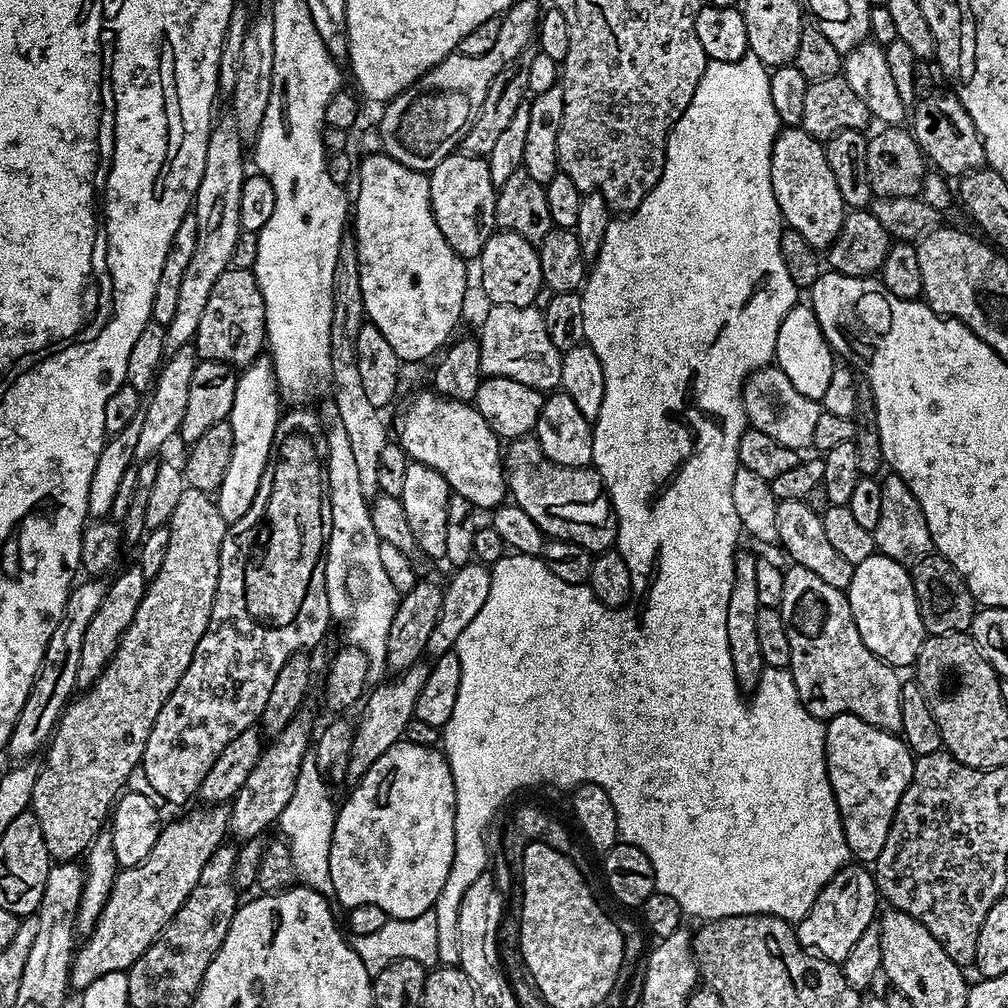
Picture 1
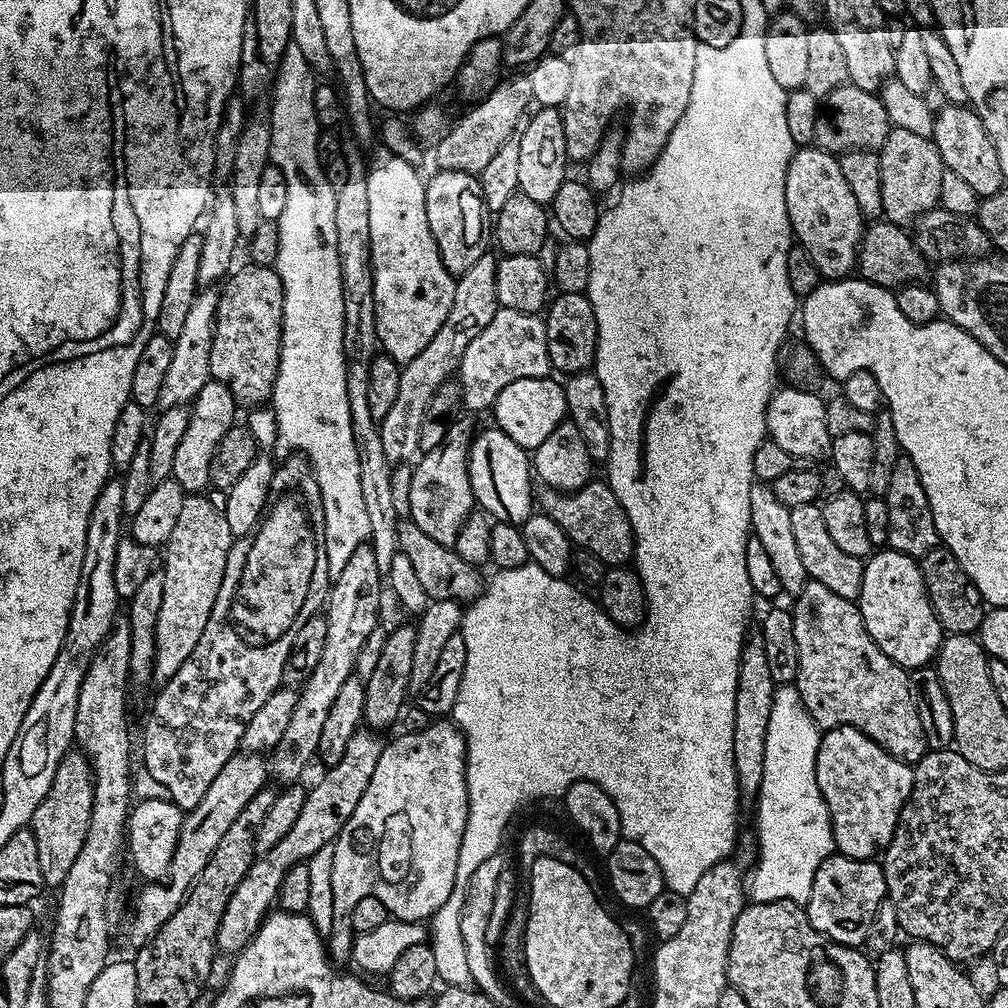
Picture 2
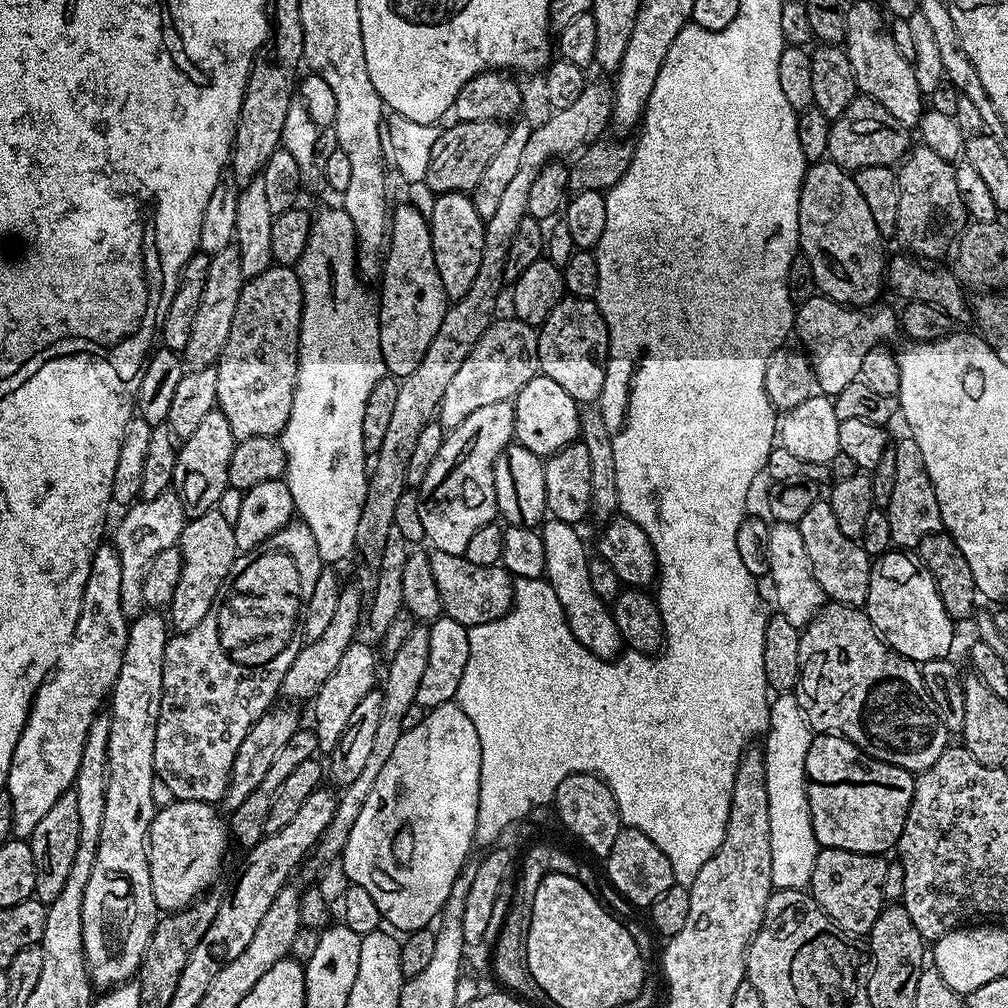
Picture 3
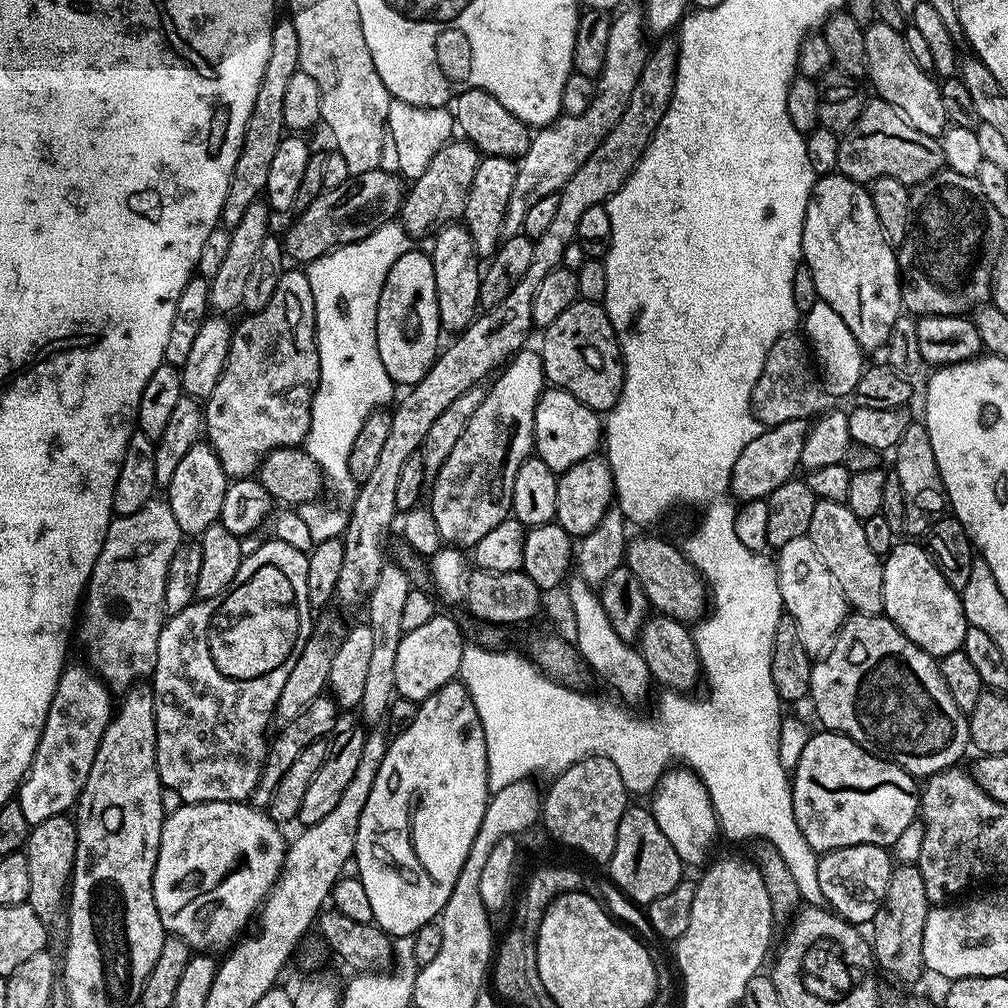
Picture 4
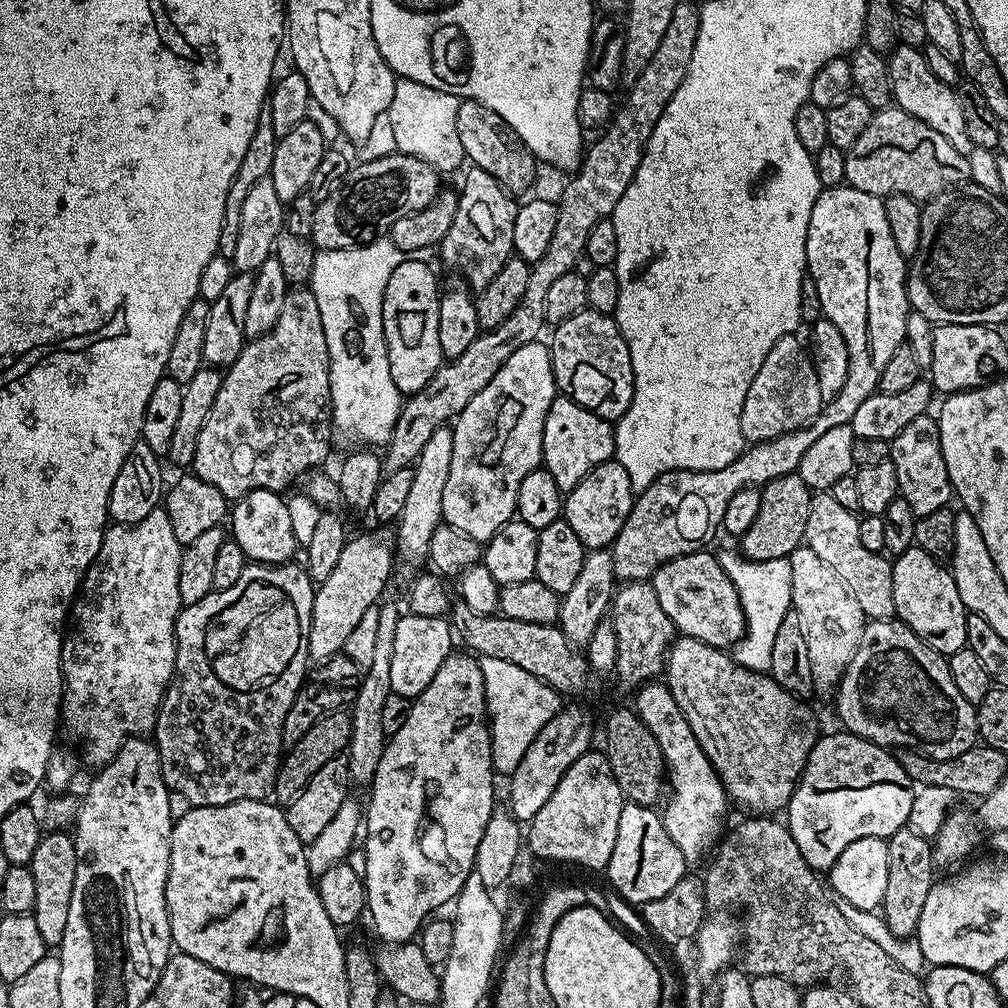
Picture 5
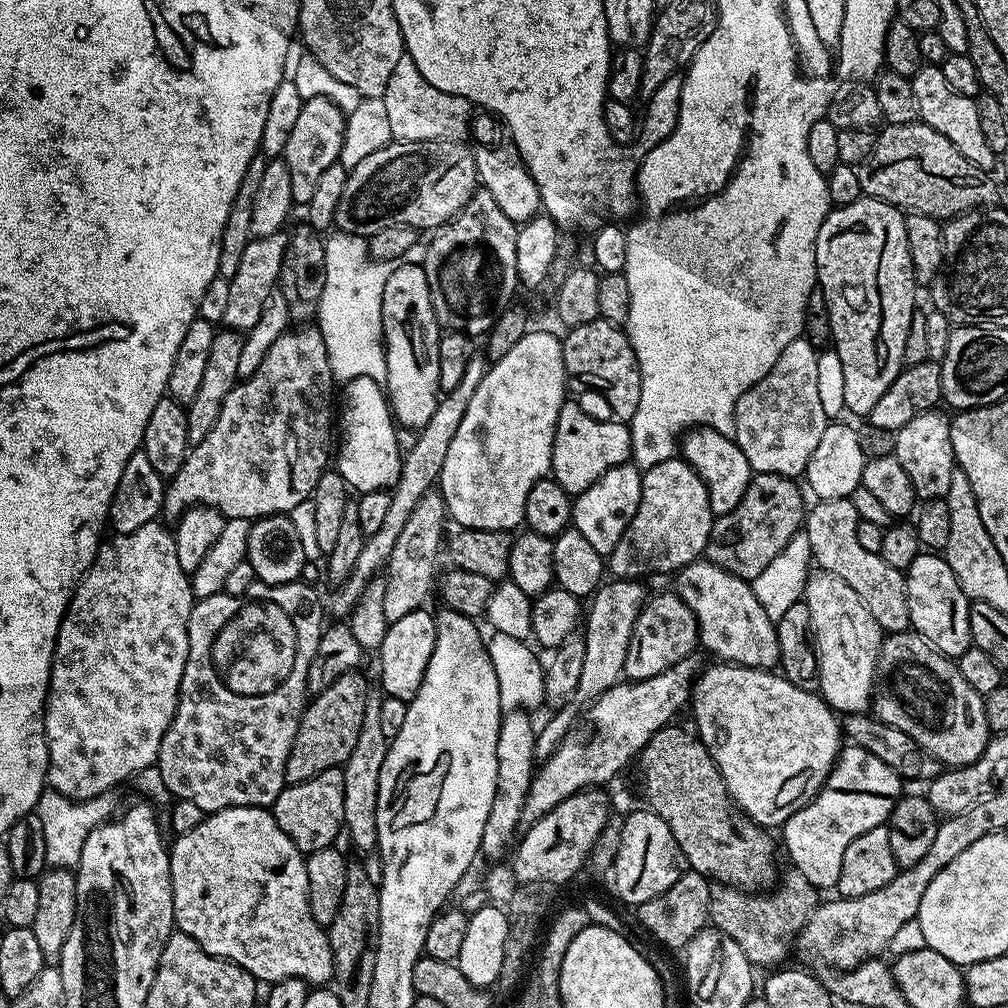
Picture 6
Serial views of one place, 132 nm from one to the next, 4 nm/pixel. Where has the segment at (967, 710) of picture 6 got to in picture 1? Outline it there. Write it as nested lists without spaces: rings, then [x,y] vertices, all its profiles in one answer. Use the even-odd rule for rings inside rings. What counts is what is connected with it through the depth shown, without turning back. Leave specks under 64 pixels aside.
[[[799,566],[785,567],[784,581],[786,590],[779,610],[790,637],[790,671],[794,686],[798,686],[798,698],[806,710],[822,722],[849,712],[870,722],[870,726],[899,733],[902,726],[901,673],[866,650],[866,642],[862,642],[862,634],[858,634],[858,626],[854,626],[847,591],[822,582],[818,574]]]

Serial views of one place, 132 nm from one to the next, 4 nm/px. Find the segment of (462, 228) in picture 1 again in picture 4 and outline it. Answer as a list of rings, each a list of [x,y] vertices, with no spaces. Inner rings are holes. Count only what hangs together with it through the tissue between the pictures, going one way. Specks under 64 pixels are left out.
[[[463,223],[447,224],[431,241],[430,255],[434,266],[434,290],[438,302],[438,318],[445,333],[459,334],[471,326],[480,308],[482,264],[476,254],[474,238]]]

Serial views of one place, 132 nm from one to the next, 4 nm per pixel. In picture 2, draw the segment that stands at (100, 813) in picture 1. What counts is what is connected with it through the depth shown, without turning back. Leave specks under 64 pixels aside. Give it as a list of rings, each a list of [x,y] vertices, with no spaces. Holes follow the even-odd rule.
[[[188,494],[182,502],[182,511],[178,513],[178,526],[170,534],[167,544],[162,548],[162,610],[158,610],[158,626],[156,627],[156,667],[154,676],[157,681],[168,680],[190,658],[194,646],[198,646],[198,638],[202,638],[202,630],[206,630],[206,622],[210,618],[210,610],[218,598],[218,590],[222,586],[222,578],[226,574],[226,558],[230,554],[234,537],[230,530],[230,522],[222,512],[210,506],[207,495]],[[69,750],[62,762],[58,762],[54,782],[46,798],[42,798],[38,810],[34,810],[30,825],[34,842],[38,842],[38,866],[42,869],[42,878],[49,889],[59,889],[66,874],[70,874],[70,866],[74,866],[74,858],[78,858],[78,850],[82,850],[82,842],[86,842],[90,806],[94,806],[92,768],[83,752]]]

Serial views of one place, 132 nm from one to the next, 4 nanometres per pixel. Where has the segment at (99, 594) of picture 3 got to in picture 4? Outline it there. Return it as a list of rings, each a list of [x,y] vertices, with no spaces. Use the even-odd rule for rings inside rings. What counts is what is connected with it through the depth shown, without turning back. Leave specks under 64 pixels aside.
[[[69,663],[60,675],[38,750],[30,762],[28,773],[24,775],[24,781],[20,783],[18,799],[30,826],[46,822],[46,818],[65,815],[77,807],[90,766],[94,766],[96,761],[98,746],[114,715],[114,702],[110,700],[112,694],[108,686],[91,667],[81,664]]]

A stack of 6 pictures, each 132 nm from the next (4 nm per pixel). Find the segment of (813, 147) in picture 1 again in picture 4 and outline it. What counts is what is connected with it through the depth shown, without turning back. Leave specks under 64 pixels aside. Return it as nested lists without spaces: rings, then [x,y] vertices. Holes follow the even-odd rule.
[[[839,174],[821,175],[812,187],[812,196],[806,206],[806,218],[802,230],[802,246],[800,247],[803,263],[812,269],[814,286],[817,293],[824,294],[828,284],[852,284],[844,288],[834,299],[834,307],[838,318],[846,322],[850,334],[860,344],[865,353],[875,348],[883,349],[887,345],[892,327],[896,319],[902,315],[900,298],[900,265],[897,249],[884,237],[878,214],[875,213],[871,191],[857,180],[851,180]]]

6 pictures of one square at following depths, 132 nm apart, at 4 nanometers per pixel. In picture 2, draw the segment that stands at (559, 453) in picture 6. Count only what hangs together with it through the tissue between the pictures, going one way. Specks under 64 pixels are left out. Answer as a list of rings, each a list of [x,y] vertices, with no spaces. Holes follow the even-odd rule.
[[[551,375],[538,378],[518,378],[518,382],[510,382],[510,386],[502,386],[502,394],[498,394],[496,403],[492,405],[491,415],[496,415],[495,427],[500,428],[518,446],[526,450],[535,450],[554,434],[554,430],[568,416],[564,385]]]

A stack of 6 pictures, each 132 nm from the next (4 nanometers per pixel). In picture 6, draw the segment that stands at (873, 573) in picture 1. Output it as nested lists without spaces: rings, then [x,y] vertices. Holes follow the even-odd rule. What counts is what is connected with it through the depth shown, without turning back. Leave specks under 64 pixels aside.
[[[919,554],[910,562],[904,581],[910,606],[911,631],[917,632],[943,656],[958,658],[966,654],[966,650],[973,647],[968,613],[970,601],[962,586],[958,586],[958,578],[954,578],[954,570],[950,570],[943,555]]]

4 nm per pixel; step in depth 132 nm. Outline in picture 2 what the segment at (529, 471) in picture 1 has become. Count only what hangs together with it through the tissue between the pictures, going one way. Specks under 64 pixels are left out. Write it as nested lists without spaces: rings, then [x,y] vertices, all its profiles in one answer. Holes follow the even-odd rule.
[[[593,478],[577,492],[555,492],[553,488],[544,488],[541,493],[538,496],[539,507],[554,518],[558,526],[562,526],[576,548],[598,554],[605,566],[624,566],[633,559],[634,537],[630,518],[626,518],[622,502],[618,502],[614,490],[603,479]]]

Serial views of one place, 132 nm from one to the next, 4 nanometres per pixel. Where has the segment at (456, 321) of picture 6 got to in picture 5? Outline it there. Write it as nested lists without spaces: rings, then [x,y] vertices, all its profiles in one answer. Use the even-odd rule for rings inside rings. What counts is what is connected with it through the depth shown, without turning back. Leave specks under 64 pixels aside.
[[[472,166],[464,176],[464,185],[458,188],[460,201],[458,214],[454,214],[454,223],[446,230],[446,238],[440,241],[438,253],[448,268],[464,275],[463,283],[469,289],[481,290],[490,286],[490,280],[508,257],[513,255],[514,218],[517,201],[486,170]]]

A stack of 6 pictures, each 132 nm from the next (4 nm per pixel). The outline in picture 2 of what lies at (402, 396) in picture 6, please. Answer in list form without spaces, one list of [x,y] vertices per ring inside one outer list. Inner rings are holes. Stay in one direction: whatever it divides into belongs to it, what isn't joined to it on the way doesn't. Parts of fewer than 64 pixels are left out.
[[[380,150],[376,157],[367,161],[367,200],[370,201],[370,258],[372,259],[372,297],[376,315],[376,338],[383,355],[389,356],[403,366],[410,363],[426,345],[430,338],[442,330],[446,314],[450,314],[450,302],[454,302],[456,281],[438,254],[438,242],[430,234],[430,222],[426,222],[425,177],[419,176],[417,165],[398,158],[392,152]]]

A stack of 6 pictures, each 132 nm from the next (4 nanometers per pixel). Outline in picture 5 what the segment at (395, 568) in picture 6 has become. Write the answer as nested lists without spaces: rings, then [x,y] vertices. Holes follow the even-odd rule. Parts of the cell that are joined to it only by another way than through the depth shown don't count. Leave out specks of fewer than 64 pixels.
[[[445,426],[430,434],[422,454],[414,465],[414,482],[406,493],[406,510],[402,510],[395,525],[395,555],[399,563],[420,564],[428,560],[430,538],[444,519],[442,514],[442,493],[446,491],[446,477],[450,475],[450,461],[454,459],[454,438],[451,427]]]

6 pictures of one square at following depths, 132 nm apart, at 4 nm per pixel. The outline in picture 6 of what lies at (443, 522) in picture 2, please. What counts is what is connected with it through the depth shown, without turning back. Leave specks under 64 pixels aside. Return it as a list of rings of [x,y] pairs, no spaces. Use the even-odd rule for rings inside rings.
[[[529,330],[501,360],[487,369],[478,388],[462,415],[462,422],[450,441],[446,460],[438,481],[440,497],[444,499],[447,515],[461,529],[498,530],[508,532],[524,524],[526,498],[538,481],[552,471],[552,447],[558,414],[566,403],[564,345],[561,337],[552,332]]]

